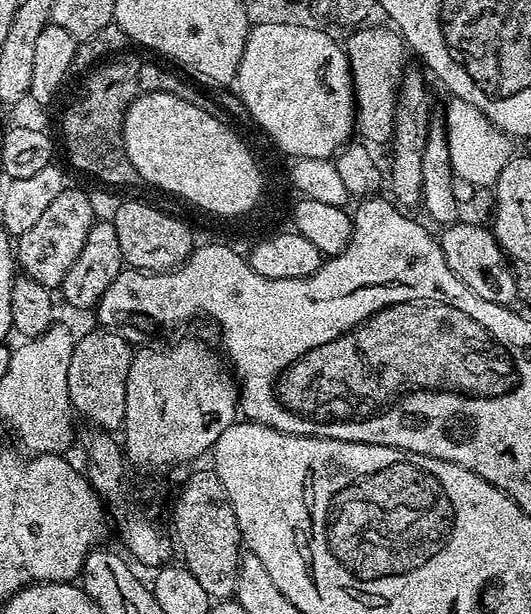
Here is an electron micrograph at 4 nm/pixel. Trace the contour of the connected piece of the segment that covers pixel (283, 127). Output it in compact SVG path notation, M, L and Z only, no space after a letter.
M291 21L286 24L253 26L246 37L246 49L242 49L242 61L238 65L234 87L240 90L240 99L244 102L245 109L252 114L253 121L288 157L332 159L353 138L354 128L357 126L356 93L352 84L351 65L345 48L340 43L336 44L324 32L327 30L304 23Z

